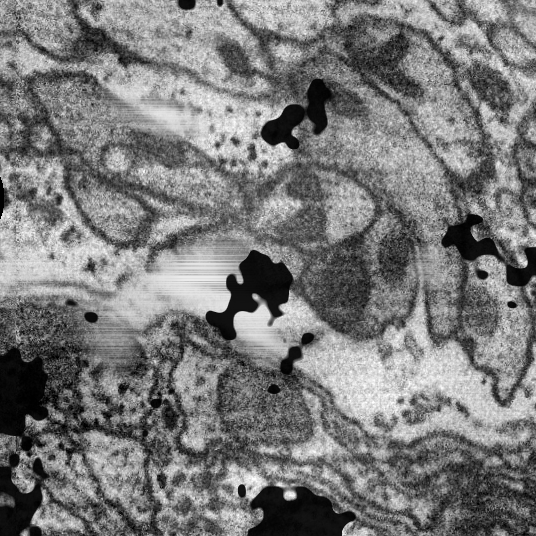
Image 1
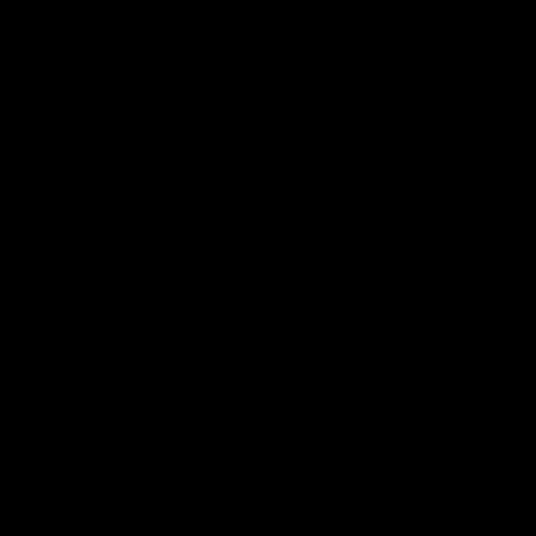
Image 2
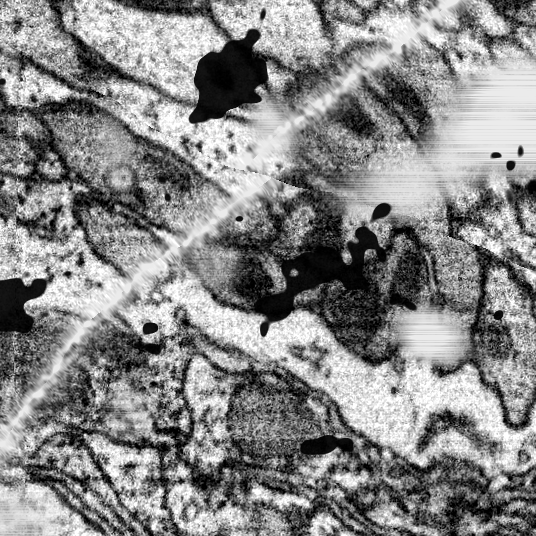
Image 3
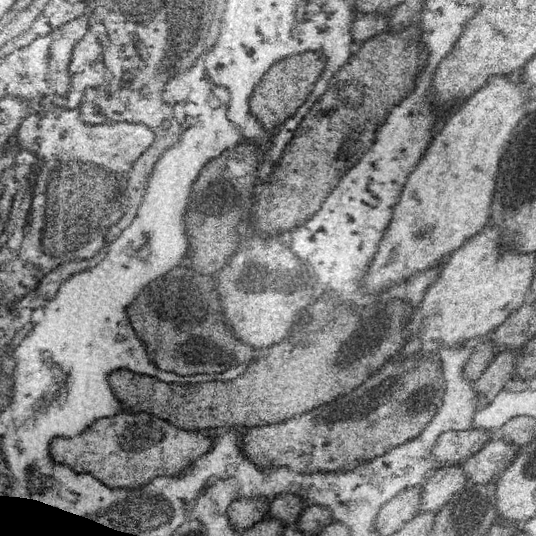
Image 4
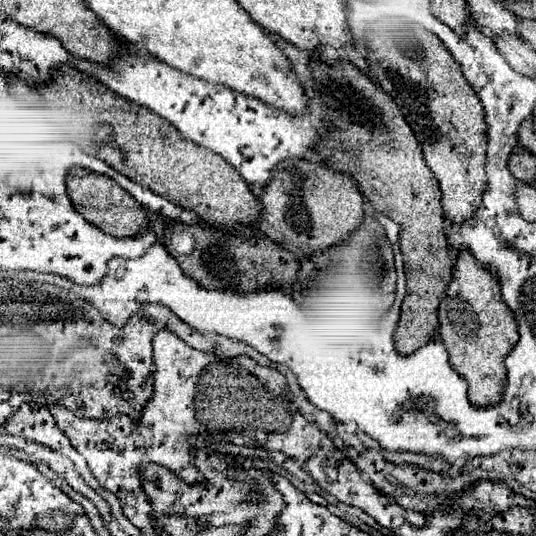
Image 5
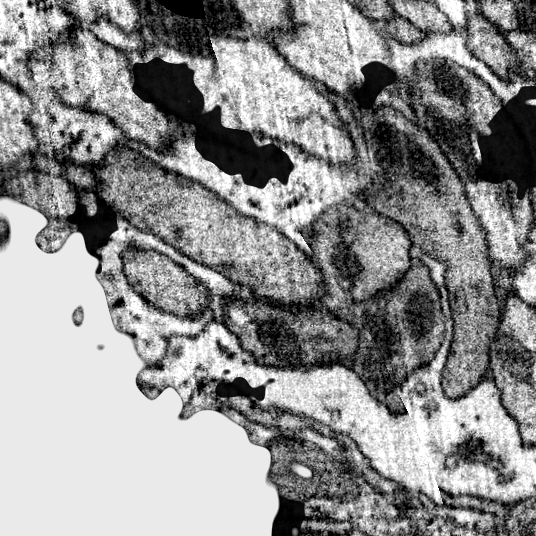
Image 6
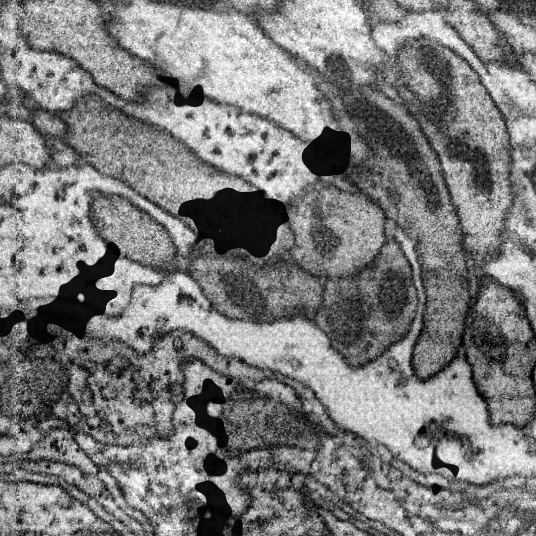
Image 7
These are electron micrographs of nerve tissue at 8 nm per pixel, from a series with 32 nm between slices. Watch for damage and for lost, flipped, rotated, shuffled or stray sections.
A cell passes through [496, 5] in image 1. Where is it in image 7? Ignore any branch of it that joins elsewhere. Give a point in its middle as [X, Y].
[524, 39]

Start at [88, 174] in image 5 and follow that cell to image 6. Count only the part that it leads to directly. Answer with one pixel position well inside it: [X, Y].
[163, 283]

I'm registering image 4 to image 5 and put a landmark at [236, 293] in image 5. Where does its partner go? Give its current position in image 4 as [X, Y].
[180, 213]

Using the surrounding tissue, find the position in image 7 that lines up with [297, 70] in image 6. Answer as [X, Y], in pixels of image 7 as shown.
[275, 42]

